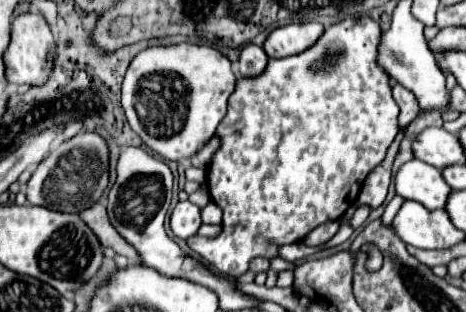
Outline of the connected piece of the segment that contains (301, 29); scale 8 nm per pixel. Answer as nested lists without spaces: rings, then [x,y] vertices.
[[[320,22],[286,24],[272,30],[262,48],[270,58],[300,54],[304,52],[304,48],[310,48],[320,38],[322,32],[324,32],[324,26]]]

